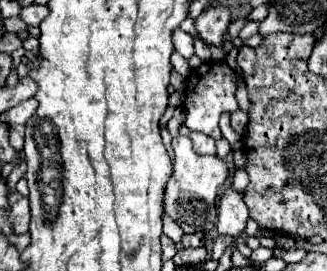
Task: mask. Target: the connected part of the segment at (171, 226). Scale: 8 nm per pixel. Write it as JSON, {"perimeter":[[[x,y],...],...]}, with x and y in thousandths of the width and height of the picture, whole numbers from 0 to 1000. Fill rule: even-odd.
{"perimeter":[[[502,790],[495,819],[502,819],[502,863],[520,871],[532,893],[550,893],[550,878],[557,878],[557,849],[550,849],[550,834],[544,834],[514,790]]]}

